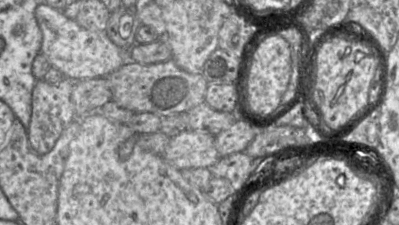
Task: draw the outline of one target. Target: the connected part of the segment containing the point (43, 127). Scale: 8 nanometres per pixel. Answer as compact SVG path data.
M64 77L57 84L50 84L44 79L38 79L32 91L32 114L28 127L28 140L30 146L37 154L43 155L48 153L54 147L56 141L62 132L69 126L69 124L76 118L74 105L71 100L71 94L75 82L80 80L71 80Z

